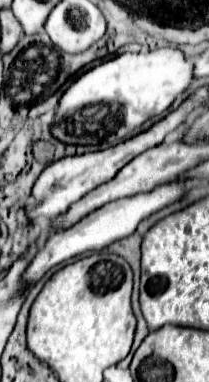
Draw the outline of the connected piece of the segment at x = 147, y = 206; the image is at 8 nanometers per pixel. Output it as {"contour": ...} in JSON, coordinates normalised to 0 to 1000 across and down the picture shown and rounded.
{"contour":[[[770,482],[761,492],[722,497],[722,503],[694,503],[694,508],[665,508],[665,513],[617,513],[608,524],[550,524],[541,534],[502,534],[493,545],[464,545],[455,555],[435,555],[426,565],[407,565],[397,576],[378,576],[378,586],[359,586],[359,597],[330,597],[321,607],[282,607],[282,613],[244,613],[206,644],[187,644],[167,675],[139,686],[129,707],[110,712],[110,743],[129,759],[148,759],[254,696],[311,686],[311,681],[340,681],[349,670],[378,670],[378,665],[407,665],[407,660],[445,660],[445,654],[493,654],[502,644],[598,623],[598,618],[627,618],[665,581],[684,571],[703,571],[713,560],[809,539],[818,529],[856,524],[866,513],[885,508],[885,492],[837,492],[837,482]]]}

